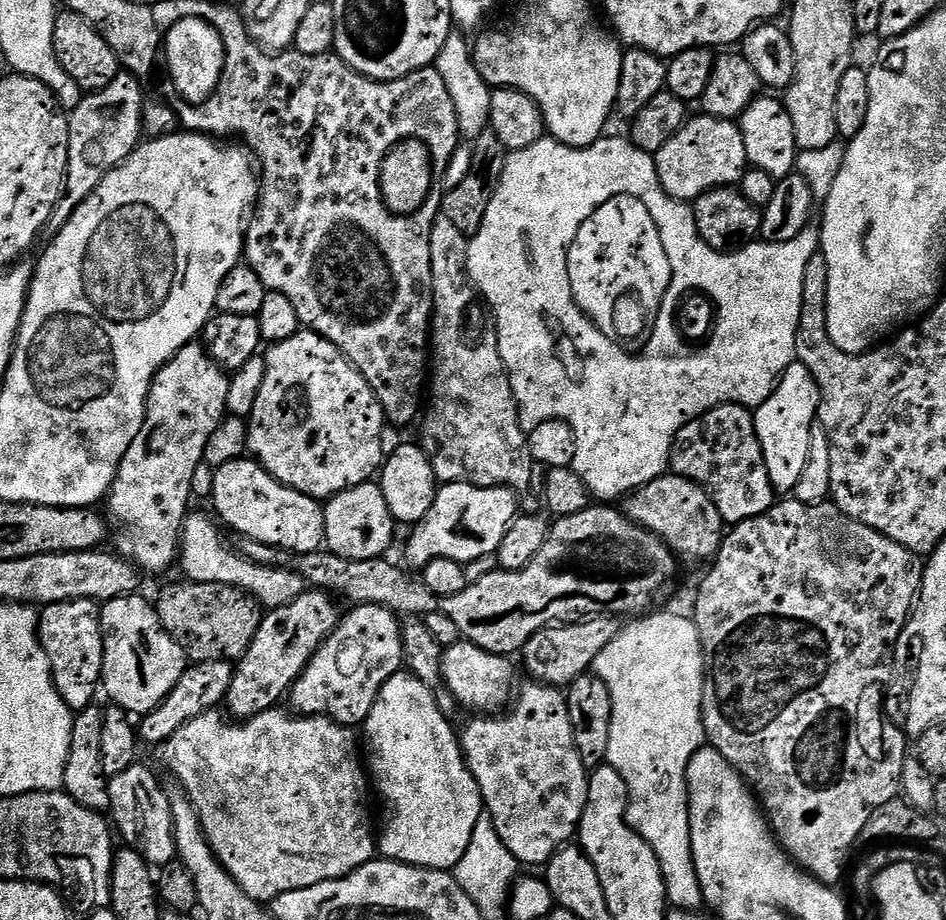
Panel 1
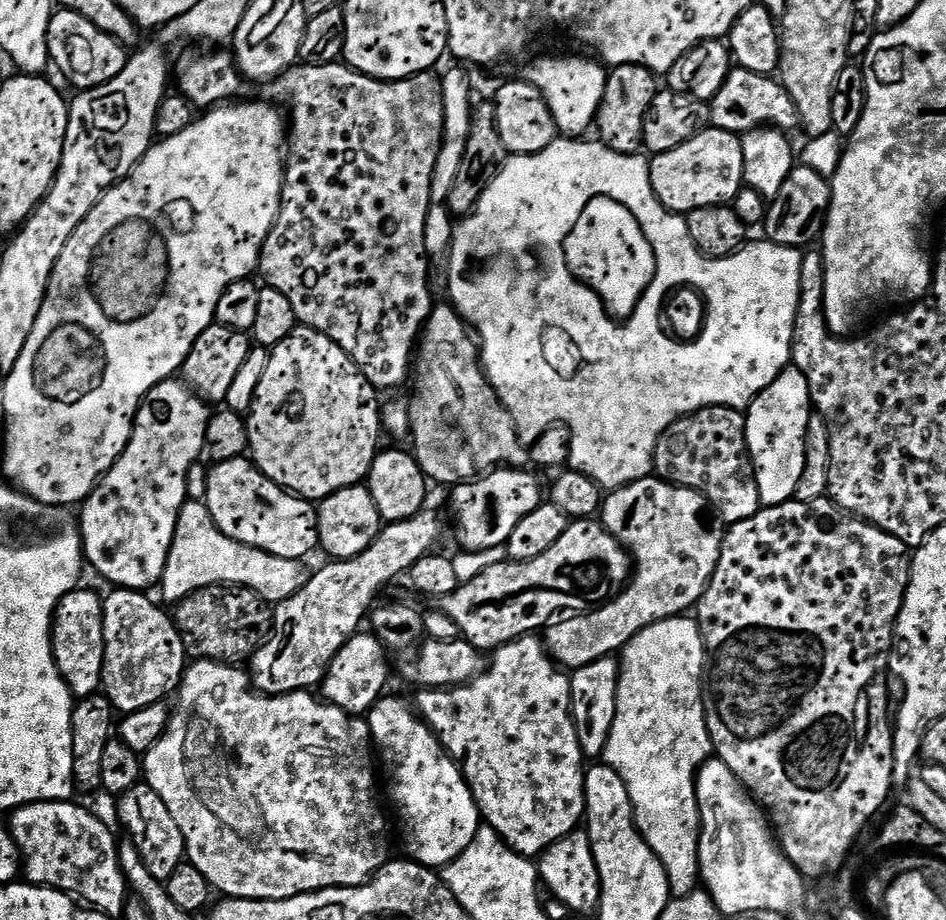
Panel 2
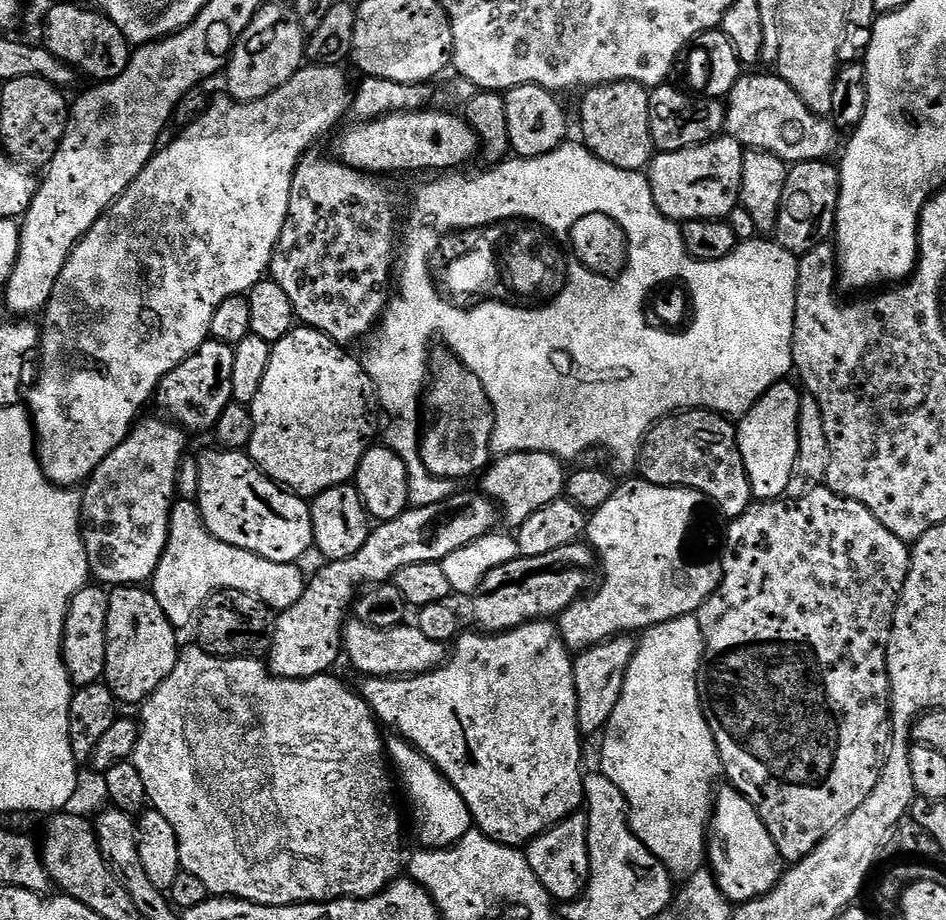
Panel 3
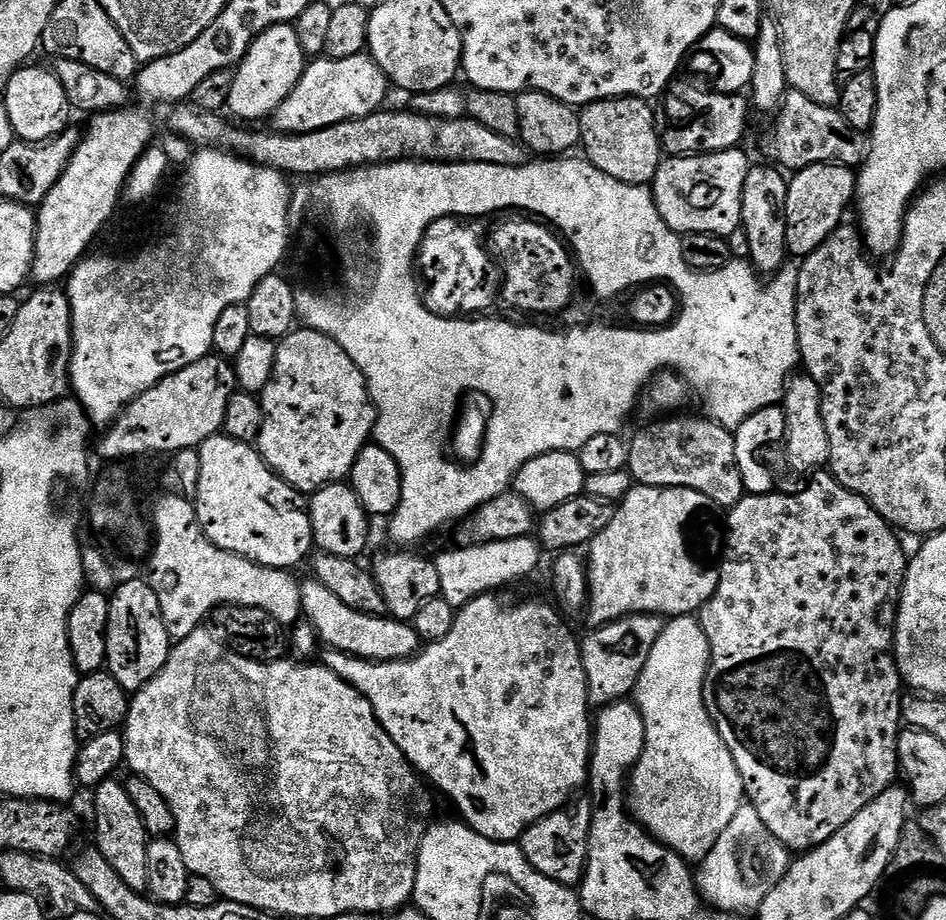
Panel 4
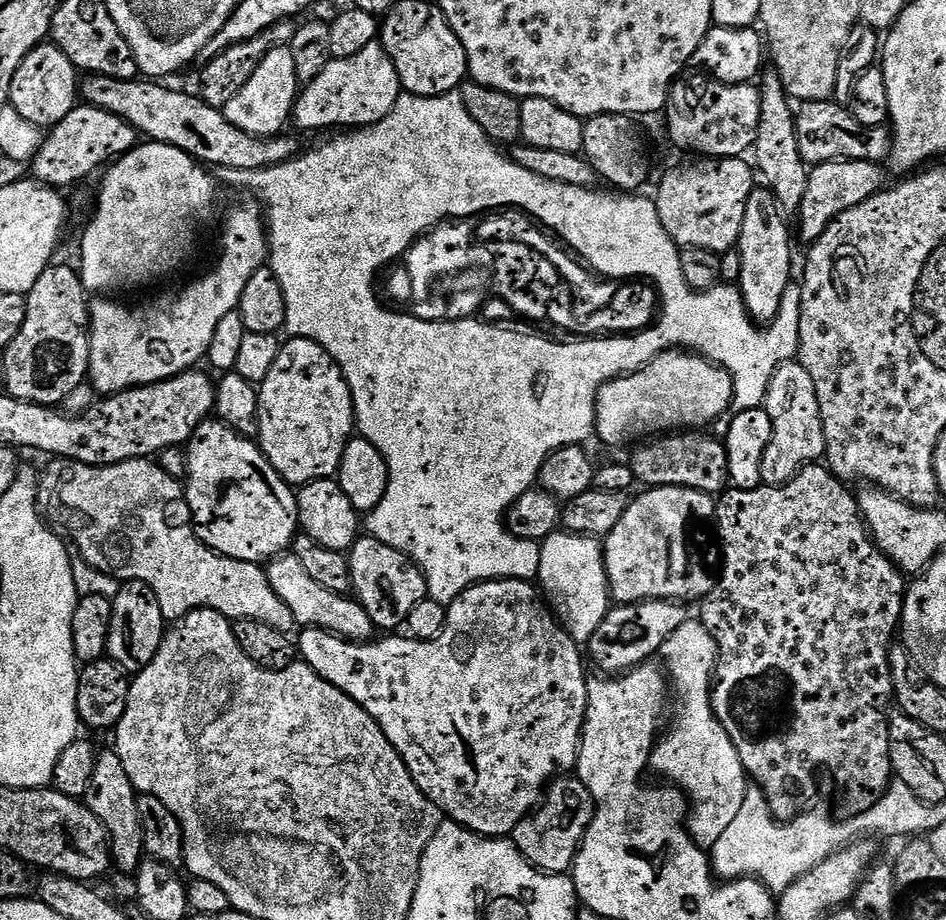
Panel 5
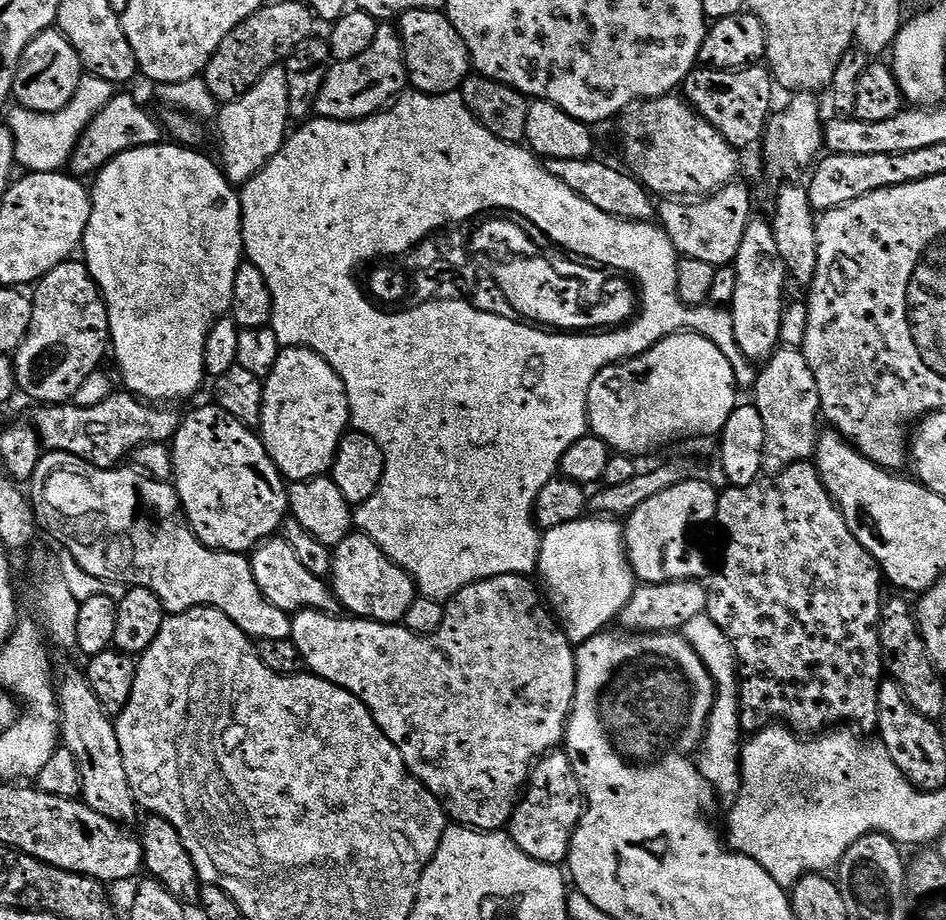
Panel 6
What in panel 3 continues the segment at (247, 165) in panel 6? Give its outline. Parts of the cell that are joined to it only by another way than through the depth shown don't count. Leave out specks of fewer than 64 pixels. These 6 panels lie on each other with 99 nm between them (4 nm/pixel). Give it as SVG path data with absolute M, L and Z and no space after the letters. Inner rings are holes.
M269 2L256 13L250 26L236 43L226 69L228 76L227 95L239 100L241 104L249 104L255 100L266 98L274 90L278 90L294 74L299 72L306 60L306 33L300 25L300 19L291 7Z

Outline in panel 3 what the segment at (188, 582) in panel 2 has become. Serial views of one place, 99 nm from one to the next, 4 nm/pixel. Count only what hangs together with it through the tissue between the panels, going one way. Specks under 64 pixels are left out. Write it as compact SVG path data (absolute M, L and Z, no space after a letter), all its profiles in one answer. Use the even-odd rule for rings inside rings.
M184 498L172 509L172 527L168 534L168 545L164 551L164 557L160 560L158 570L150 581L150 591L162 606L172 627L183 630L191 624L193 627L194 621L203 613L206 601L217 592L245 592L258 597L263 604L273 610L283 610L294 606L302 598L306 587L306 575L304 576L300 567L299 563L270 562L250 550L242 550L238 546L230 546L222 542L204 524L204 520L200 517L199 503Z

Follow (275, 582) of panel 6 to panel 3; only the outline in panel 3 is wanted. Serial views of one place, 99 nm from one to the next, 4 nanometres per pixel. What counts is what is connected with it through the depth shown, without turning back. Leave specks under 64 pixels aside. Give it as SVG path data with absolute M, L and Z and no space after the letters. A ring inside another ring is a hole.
M349 619L342 630L342 652L368 678L407 678L425 675L443 665L445 645L434 642L411 623L397 628L376 628L362 620Z

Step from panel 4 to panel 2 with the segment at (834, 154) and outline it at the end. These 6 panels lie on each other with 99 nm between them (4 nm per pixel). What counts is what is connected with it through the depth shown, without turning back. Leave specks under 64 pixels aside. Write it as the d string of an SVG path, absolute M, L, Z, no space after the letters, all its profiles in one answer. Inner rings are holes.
M739 66L733 67L726 82L722 82L722 90L718 90L718 94L710 103L712 105L711 127L721 128L727 132L743 134L768 125L781 130L801 127L798 110L779 79L754 74Z

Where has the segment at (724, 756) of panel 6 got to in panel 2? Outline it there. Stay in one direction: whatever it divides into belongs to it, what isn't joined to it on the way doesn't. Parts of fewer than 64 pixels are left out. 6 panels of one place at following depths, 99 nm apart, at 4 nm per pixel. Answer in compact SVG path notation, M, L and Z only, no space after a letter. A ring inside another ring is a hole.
M691 615L675 616L669 620L660 620L656 624L646 626L622 649L619 657L620 681L618 682L618 706L614 714L614 726L610 730L610 742L606 746L602 760L608 767L626 782L626 790L632 799L632 814L636 821L636 829L640 836L654 850L654 854L662 862L662 866L668 875L668 891L673 897L691 896L701 887L700 878L700 807L696 801L696 774L700 771L706 761L713 755L712 739L708 733L708 723L704 717L704 690L702 681L706 676L706 653L704 650L704 639L700 633L700 626Z

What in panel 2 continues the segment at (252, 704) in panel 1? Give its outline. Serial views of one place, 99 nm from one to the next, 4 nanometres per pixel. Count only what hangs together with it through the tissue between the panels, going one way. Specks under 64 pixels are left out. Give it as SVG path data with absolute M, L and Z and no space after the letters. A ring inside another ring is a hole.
M425 510L414 514L408 520L393 520L385 523L376 541L362 554L349 560L332 560L317 572L315 569L309 575L306 586L298 590L298 594L275 605L272 632L264 645L252 655L250 661L251 687L265 696L285 696L291 692L315 689L315 684L317 687L328 673L330 662L334 662L338 650L342 650L342 646L346 646L349 638L361 631L363 624L360 623L363 620L365 623L366 617L377 603L376 595L395 576L400 576L403 572L405 575L422 557L429 555L435 549L432 547L439 542L443 532L444 524L440 521L439 514Z

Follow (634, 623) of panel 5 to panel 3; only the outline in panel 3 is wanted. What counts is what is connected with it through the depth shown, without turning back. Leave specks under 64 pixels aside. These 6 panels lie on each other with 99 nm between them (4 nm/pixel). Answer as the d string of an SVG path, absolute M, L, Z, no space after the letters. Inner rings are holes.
M621 634L604 640L592 648L583 649L575 657L576 665L576 697L580 710L580 730L585 737L603 733L608 726L608 719L620 701L624 689L624 679L632 656L636 653L637 641L631 635Z

